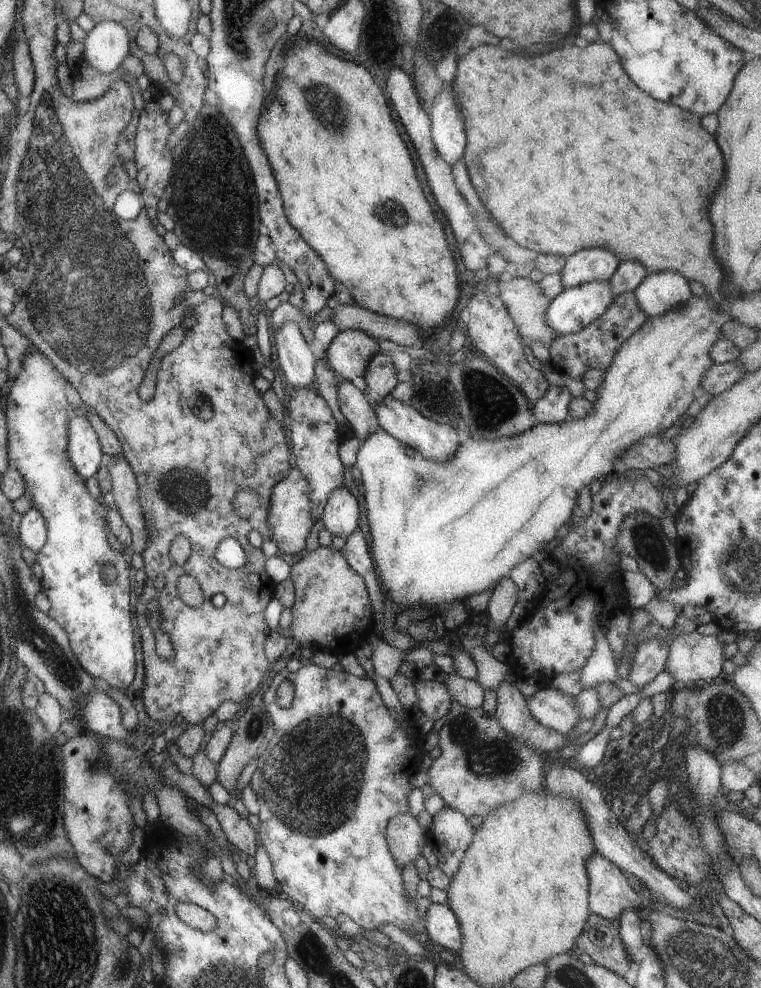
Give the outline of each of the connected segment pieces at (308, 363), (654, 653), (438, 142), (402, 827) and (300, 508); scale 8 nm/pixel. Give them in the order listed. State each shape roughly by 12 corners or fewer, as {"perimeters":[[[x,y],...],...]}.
{"perimeters":[[[300,328],[274,330],[279,368],[288,387],[313,384],[316,359]],[[669,641],[637,646],[625,677],[641,690],[664,670]],[[442,82],[429,110],[430,135],[450,168],[465,148],[452,82]],[[409,813],[387,821],[395,864],[413,864],[428,835]],[[297,467],[270,488],[277,552],[297,554],[314,520]]]}

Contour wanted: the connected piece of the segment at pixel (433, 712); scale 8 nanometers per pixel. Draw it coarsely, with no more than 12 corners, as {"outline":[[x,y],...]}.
{"outline":[[417,679],[423,715],[435,721],[449,710],[443,683]]}

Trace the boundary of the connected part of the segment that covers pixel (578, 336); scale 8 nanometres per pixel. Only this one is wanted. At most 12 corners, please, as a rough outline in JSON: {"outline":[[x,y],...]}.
{"outline":[[633,291],[548,352],[559,374],[603,371],[647,319]]}

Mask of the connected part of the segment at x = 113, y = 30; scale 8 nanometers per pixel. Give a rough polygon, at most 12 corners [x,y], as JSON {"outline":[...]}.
{"outline":[[95,23],[82,58],[100,73],[119,67],[130,49],[127,29]]}

